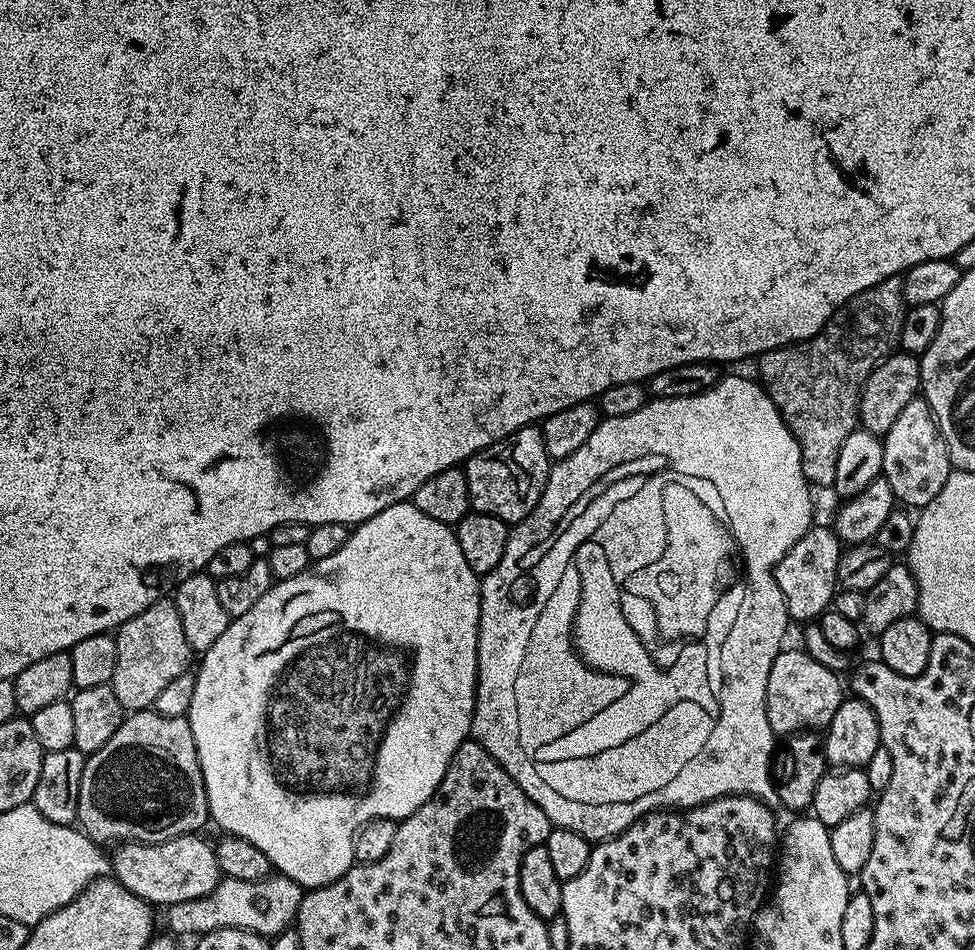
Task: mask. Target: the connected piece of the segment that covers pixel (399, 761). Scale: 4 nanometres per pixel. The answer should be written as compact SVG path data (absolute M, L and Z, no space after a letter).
M411 502L386 506L386 510L374 514L374 518L364 520L362 523L355 525L349 531L348 541L346 546L342 546L342 550L330 554L330 558L322 558L315 561L309 571L298 574L294 578L276 580L272 588L266 590L266 594L262 594L262 598L258 598L258 603L252 609L246 610L246 614L235 617L229 623L226 634L222 634L222 638L218 638L218 642L214 642L214 646L210 646L210 650L203 653L201 660L204 661L200 664L200 672L197 671L195 673L194 698L190 702L190 710L186 719L190 730L194 734L194 746L198 754L200 773L204 779L204 789L208 795L208 815L211 823L213 825L216 823L221 828L221 833L237 836L254 846L258 846L258 850L262 850L262 854L266 854L266 858L270 858L273 869L279 875L288 876L294 883L305 890L321 888L327 884L334 883L338 878L342 878L348 872L348 869L352 867L356 858L354 854L356 833L372 820L394 820L399 822L410 814L414 814L414 810L422 807L438 790L438 786L442 782L442 778L458 750L458 746L469 739L472 731L472 715L476 709L476 663L478 662L479 637L480 580L478 579L478 573L470 570L470 562L466 562L466 554L462 554L462 546L458 546L458 538L449 525L437 522L436 519L428 517L427 514L422 514L422 510L418 510L418 506Z

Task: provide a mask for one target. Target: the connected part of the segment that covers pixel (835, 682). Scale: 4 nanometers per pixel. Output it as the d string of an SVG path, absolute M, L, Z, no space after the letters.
M781 650L770 666L768 717L773 733L791 734L801 730L823 729L846 698L846 692L840 689L841 677L803 650L788 651Z

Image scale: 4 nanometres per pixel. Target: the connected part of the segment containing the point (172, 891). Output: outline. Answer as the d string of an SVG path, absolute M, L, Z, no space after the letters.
M200 834L179 836L161 844L123 843L112 860L115 879L152 906L175 906L178 902L209 896L219 887L222 873L215 847L211 843L208 845L202 837Z

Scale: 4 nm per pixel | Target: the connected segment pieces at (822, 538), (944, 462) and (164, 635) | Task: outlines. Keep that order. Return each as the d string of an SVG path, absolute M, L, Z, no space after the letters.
M809 527L795 546L782 558L776 567L776 581L786 598L789 617L793 621L815 621L833 603L838 591L836 571L842 551L842 541L831 527Z
M923 398L906 402L902 414L898 414L894 426L883 433L884 471L883 479L890 482L890 490L897 501L900 500L912 510L925 508L926 505L946 486L946 478L954 471L952 459L940 428L936 425L936 415Z
M161 598L146 606L142 614L121 624L115 637L118 666L114 666L111 686L114 694L118 694L118 702L125 713L151 709L158 694L162 694L162 690L166 690L174 678L189 671L188 659L193 659L194 653L186 642L186 633L182 631L182 614L178 614L175 599Z

